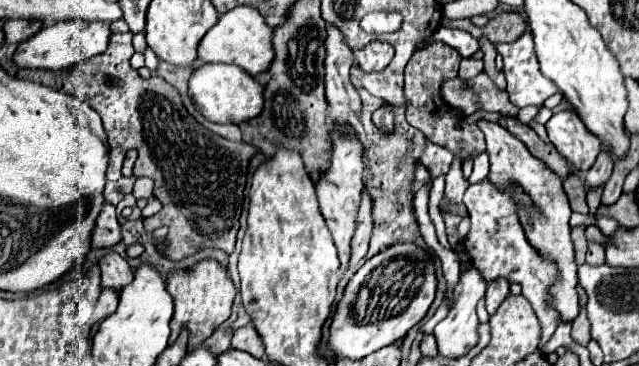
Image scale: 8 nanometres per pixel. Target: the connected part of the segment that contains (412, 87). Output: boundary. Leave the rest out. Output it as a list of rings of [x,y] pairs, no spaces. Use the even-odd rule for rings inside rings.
[[[433,42],[413,54],[409,60],[409,66],[405,68],[405,96],[407,100],[407,120],[411,126],[419,128],[431,142],[445,146],[453,154],[461,154],[467,158],[469,154],[479,154],[483,152],[483,134],[475,124],[463,124],[463,120],[451,116],[449,106],[443,104],[443,98],[439,94],[441,82],[455,78],[461,56],[455,48],[443,44],[443,42]],[[457,124],[461,124],[461,130],[457,130]]]

